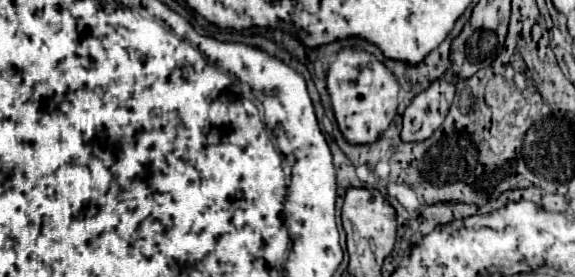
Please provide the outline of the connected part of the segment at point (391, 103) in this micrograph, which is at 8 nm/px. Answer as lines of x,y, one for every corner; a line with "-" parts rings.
344,48
328,68
328,94
338,128
348,144
372,144
390,126
398,108
398,86
392,72
366,52

